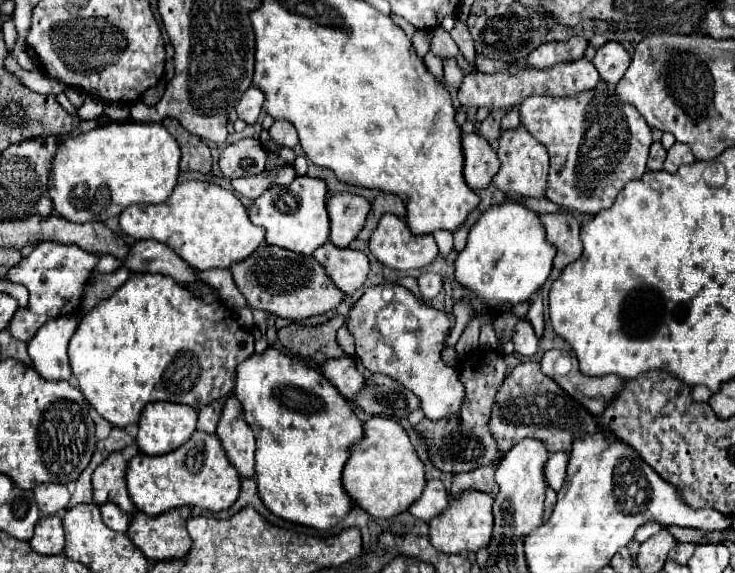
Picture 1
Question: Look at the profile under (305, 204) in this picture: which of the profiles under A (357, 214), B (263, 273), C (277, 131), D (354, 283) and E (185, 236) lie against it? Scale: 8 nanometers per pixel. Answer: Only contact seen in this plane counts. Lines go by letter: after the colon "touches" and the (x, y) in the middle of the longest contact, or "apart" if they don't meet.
A: touches (328, 215)
B: touches (288, 249)
C: apart
D: touches (320, 246)
E: touches (256, 224)

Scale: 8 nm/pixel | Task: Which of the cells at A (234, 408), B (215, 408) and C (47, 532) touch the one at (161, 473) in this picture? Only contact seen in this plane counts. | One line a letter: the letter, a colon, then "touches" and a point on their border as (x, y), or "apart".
A: touches (227, 455)
B: touches (205, 431)
C: apart

